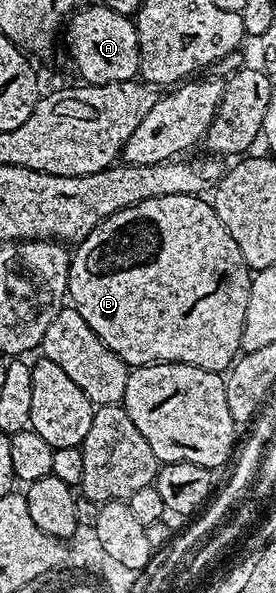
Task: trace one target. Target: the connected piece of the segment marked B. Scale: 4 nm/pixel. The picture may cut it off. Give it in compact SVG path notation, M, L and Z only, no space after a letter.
M160 195L156 199L144 199L132 207L114 213L104 219L82 241L77 242L70 259L70 278L68 279L68 301L73 309L84 315L84 323L96 331L96 335L109 349L115 353L127 367L140 365L160 365L173 363L176 365L191 365L204 371L222 375L229 370L242 349L242 332L244 331L244 315L248 311L248 295L250 294L250 279L252 270L246 264L244 255L240 255L240 247L236 247L236 239L228 235L224 223L216 215L213 204L201 196Z

